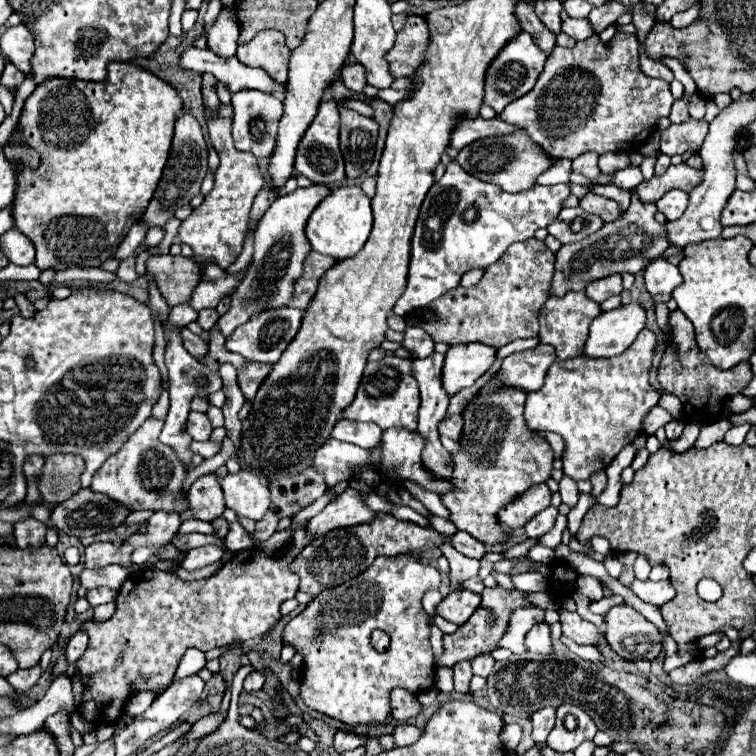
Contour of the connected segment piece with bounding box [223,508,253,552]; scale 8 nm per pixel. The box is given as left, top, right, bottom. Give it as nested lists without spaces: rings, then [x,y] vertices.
[[[229,508],[223,512],[223,518],[229,520],[231,524],[231,530],[229,534],[225,536],[225,546],[231,550],[231,552],[241,552],[241,550],[247,550],[251,548],[251,540],[247,536],[247,532],[243,530],[243,526],[237,522],[237,514],[235,512],[229,512]]]

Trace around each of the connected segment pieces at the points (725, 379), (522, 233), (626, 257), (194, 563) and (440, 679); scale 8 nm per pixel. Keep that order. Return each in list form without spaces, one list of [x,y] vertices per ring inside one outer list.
[[[681,310],[671,312],[669,322],[673,326],[673,334],[667,336],[667,350],[663,354],[661,366],[659,366],[659,384],[665,392],[675,394],[677,398],[683,400],[687,416],[699,418],[699,416],[715,416],[719,412],[719,402],[725,402],[729,396],[739,394],[749,380],[753,378],[749,364],[739,364],[737,368],[731,370],[719,370],[711,364],[707,356],[701,354],[697,342],[695,342],[695,332],[693,324],[681,314]]]
[[[451,162],[445,176],[431,186],[423,200],[411,238],[407,288],[393,312],[397,316],[407,316],[411,310],[431,304],[445,292],[457,288],[461,276],[471,268],[487,268],[497,262],[513,242],[533,238],[535,230],[547,228],[557,218],[567,196],[567,184],[535,184],[529,190],[509,194],[469,176],[457,162]]]
[[[631,198],[629,210],[617,218],[617,222],[605,224],[593,236],[585,240],[565,244],[557,252],[555,276],[549,290],[549,296],[565,296],[571,290],[585,290],[585,286],[593,280],[611,276],[611,274],[637,274],[649,262],[663,256],[665,250],[671,248],[667,238],[665,224],[655,222],[655,208],[641,204],[637,198]]]
[[[207,544],[207,546],[201,546],[201,548],[187,552],[181,568],[199,570],[199,568],[205,568],[209,564],[215,564],[217,560],[221,560],[221,556],[223,556],[223,548],[219,548],[215,544]]]
[[[437,667],[435,672],[435,686],[441,692],[453,692],[453,670],[447,667]]]

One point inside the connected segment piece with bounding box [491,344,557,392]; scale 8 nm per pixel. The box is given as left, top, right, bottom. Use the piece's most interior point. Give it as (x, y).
(527, 369)

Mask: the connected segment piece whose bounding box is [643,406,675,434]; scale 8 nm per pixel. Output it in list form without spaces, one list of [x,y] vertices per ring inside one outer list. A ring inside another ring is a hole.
[[[657,406],[657,408],[653,408],[653,412],[649,412],[649,416],[645,418],[645,428],[643,428],[643,432],[645,432],[645,434],[655,434],[659,428],[663,428],[665,424],[669,424],[669,422],[673,422],[673,420],[675,420],[675,416],[671,416],[665,408]]]

